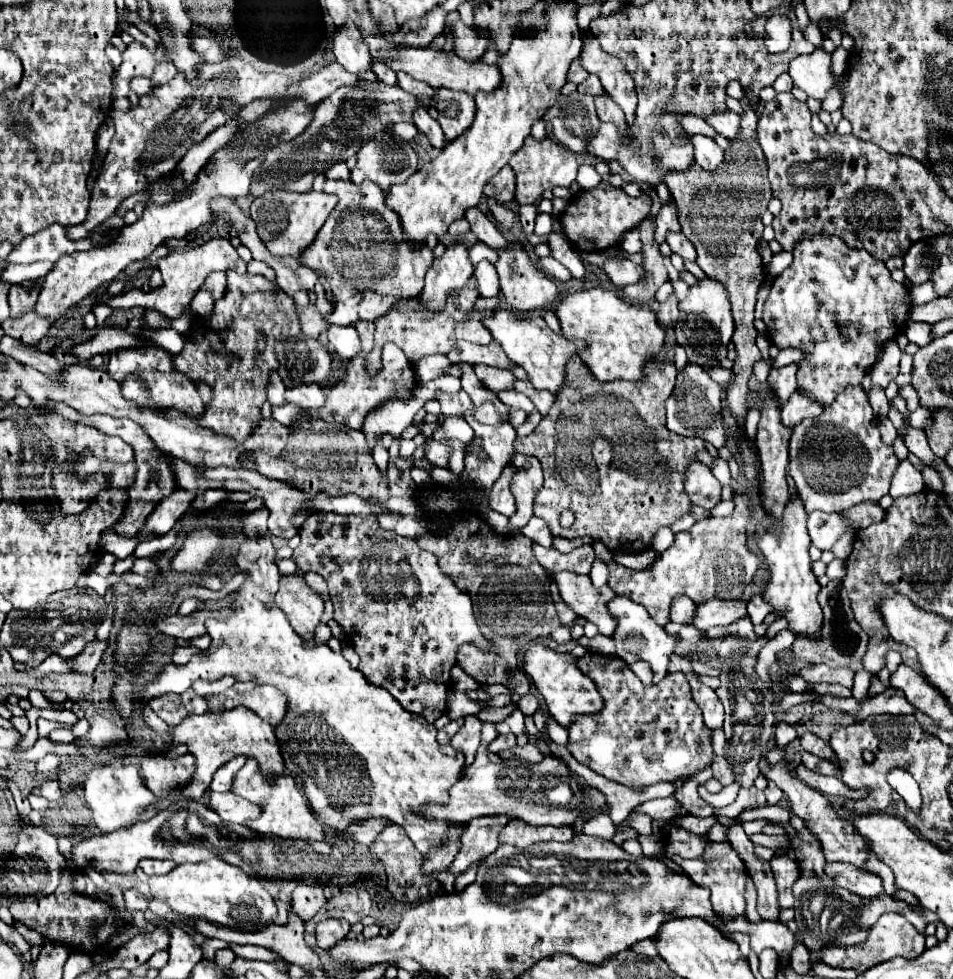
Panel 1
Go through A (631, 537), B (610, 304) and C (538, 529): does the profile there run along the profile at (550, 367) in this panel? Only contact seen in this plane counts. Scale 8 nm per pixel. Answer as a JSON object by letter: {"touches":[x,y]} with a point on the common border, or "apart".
{"A":{"touches":[566,374]},"B":{"touches":[576,340]},"C":"apart"}

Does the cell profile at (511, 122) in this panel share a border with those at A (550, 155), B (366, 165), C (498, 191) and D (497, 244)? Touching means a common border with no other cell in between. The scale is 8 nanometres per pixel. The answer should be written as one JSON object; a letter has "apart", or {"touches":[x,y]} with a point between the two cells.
{"A":{"touches":[518,148]},"B":{"touches":[404,180]},"C":{"touches":[491,178]},"D":{"touches":[470,208]}}

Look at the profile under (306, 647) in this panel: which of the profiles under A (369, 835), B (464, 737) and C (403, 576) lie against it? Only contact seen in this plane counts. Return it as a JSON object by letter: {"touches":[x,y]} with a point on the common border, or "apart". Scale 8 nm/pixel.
{"A":{"touches":[370,818]},"B":{"touches":[461,752]},"C":{"touches":[393,697]}}

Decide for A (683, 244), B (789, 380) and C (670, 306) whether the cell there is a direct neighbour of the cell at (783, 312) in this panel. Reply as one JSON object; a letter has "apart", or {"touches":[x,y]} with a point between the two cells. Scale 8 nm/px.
{"A":"apart","B":{"touches":[796,378]},"C":"apart"}

